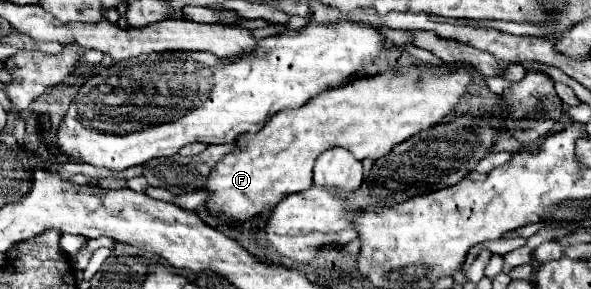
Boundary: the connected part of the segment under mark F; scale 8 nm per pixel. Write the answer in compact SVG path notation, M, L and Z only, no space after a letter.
M407 68L405 74L401 76L373 76L373 78L359 78L355 82L343 84L339 88L329 88L315 98L311 98L305 106L297 110L281 110L281 114L275 114L263 130L257 134L241 134L235 142L235 152L223 156L211 170L205 190L209 192L209 200L205 208L213 218L217 218L223 224L243 224L249 218L263 216L269 212L285 194L289 192L299 192L305 188L311 188L311 178L313 178L313 164L329 148L347 148L353 152L357 160L371 158L377 160L393 146L405 142L407 138L415 136L417 132L437 124L441 118L445 118L455 104L463 98L465 88L469 84L471 76L465 68L449 70L441 76L421 70L421 68Z

